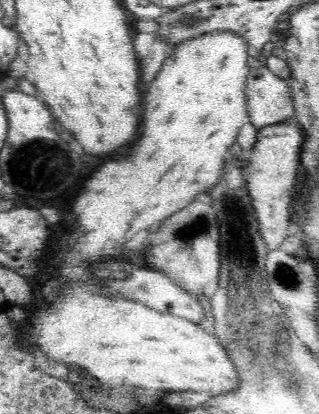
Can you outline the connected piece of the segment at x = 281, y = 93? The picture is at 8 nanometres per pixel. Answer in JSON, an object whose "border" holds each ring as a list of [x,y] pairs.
{"border":[[[266,65],[249,70],[245,87],[250,123],[257,130],[295,119],[289,82],[277,77]]]}

